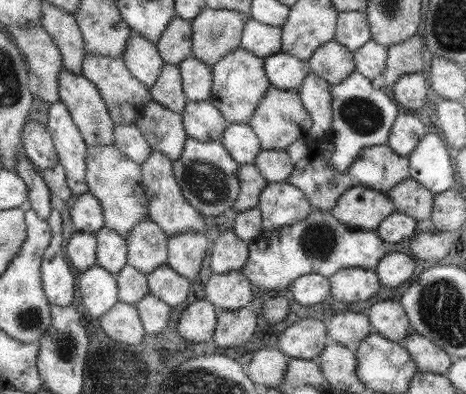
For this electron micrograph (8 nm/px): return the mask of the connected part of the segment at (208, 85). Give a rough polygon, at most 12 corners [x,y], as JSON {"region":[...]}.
{"region":[[190,56],[179,64],[187,98],[210,101],[212,66]]}

